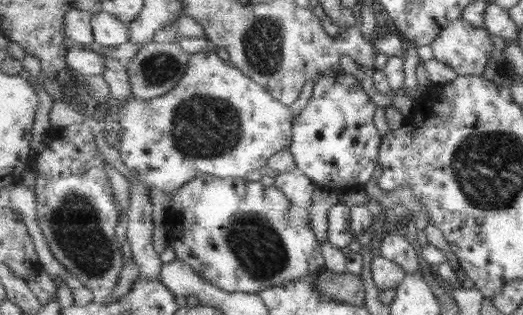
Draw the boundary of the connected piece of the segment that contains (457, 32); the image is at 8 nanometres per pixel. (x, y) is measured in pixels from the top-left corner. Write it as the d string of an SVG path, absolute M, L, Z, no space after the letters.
M462 17L456 19L430 45L435 59L452 67L459 76L483 76L495 51L491 32L475 27Z

